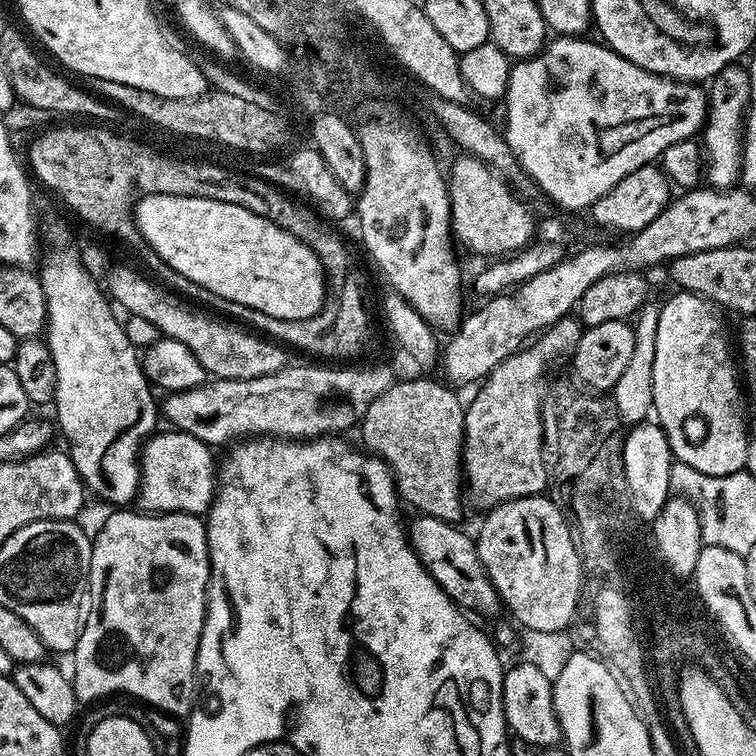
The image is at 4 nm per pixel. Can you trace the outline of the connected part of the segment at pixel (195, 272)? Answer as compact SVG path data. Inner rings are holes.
M144 194L134 204L134 223L140 231L141 241L156 252L162 264L172 267L190 282L204 287L218 298L239 302L270 314L270 318L283 320L304 320L318 315L325 307L324 286L326 275L323 263L310 246L294 238L294 234L268 220L267 216L246 206L235 206L236 232L228 228L224 232L224 212L230 206L221 200L211 200L201 196L171 196L170 194ZM224 236L232 240L236 236L236 248L228 248Z

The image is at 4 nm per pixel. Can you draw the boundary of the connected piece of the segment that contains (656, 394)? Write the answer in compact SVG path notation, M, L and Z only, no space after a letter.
M680 290L676 294L661 306L660 313L654 317L656 341L653 346L652 408L655 419L663 428L673 457L679 463L711 476L743 472L748 462L749 421L744 420L746 400L742 395L738 360L734 355L733 341L732 344L728 341L728 332L724 329L721 309L711 300L692 292Z

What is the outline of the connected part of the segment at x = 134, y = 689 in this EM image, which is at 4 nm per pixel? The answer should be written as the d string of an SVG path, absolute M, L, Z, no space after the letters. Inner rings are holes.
M112 510L104 520L104 525L94 532L92 553L90 554L90 570L88 571L88 595L86 597L86 615L82 620L80 637L74 649L76 661L70 667L72 685L76 691L77 701L100 700L103 696L112 696L115 692L129 692L140 700L160 708L161 713L172 718L184 718L191 713L194 701L198 696L198 677L196 675L196 655L202 638L202 626L208 609L208 578L210 565L208 562L208 539L206 524L201 517L191 516L185 512L162 512L145 514L143 511Z

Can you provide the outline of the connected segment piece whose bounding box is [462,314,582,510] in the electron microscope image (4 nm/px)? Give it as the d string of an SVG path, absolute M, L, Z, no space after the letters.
M575 315L563 316L527 346L506 357L479 385L481 388L477 390L476 397L467 401L462 467L471 507L473 504L476 508L491 510L508 500L539 496L545 491L548 472L544 469L540 403L548 388L548 372L554 371L563 360L564 363L571 361L581 331L581 321Z

